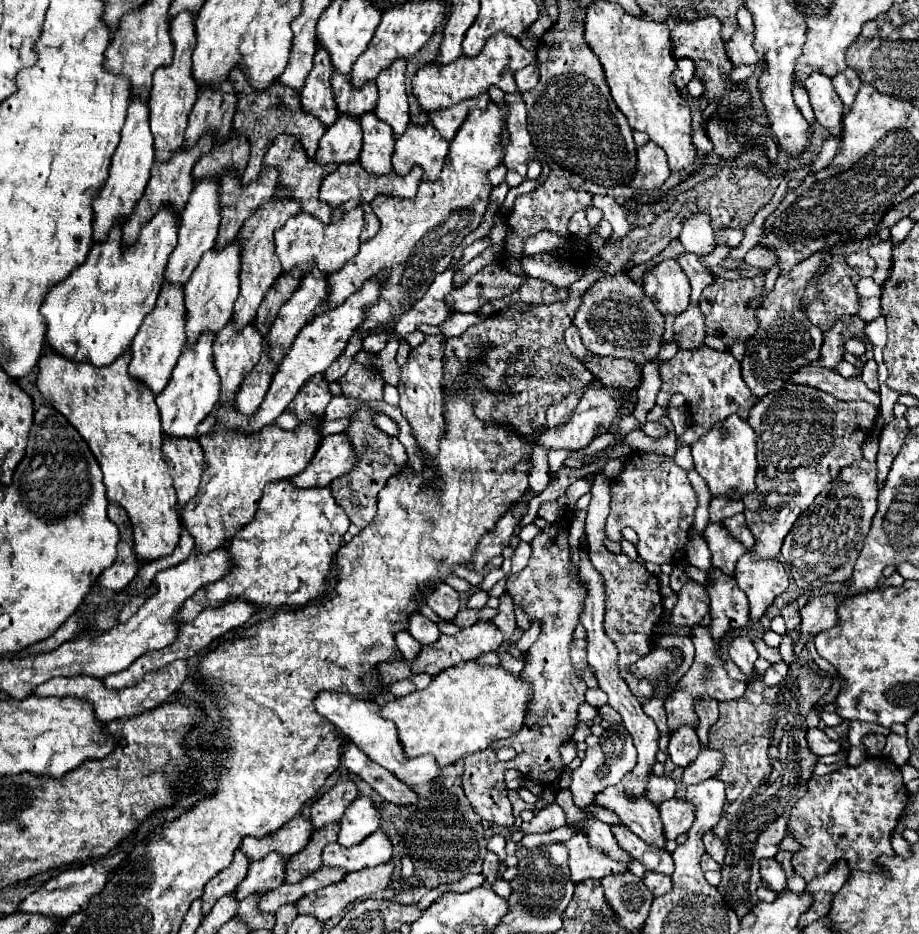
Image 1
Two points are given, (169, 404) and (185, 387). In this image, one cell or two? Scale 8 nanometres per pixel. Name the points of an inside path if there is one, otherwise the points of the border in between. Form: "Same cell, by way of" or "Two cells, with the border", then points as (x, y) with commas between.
Same cell, by way of (167, 400)

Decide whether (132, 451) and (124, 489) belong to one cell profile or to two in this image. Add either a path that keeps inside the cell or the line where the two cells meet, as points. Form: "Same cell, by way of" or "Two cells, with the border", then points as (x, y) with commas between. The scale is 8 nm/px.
Same cell, by way of (123, 465)

